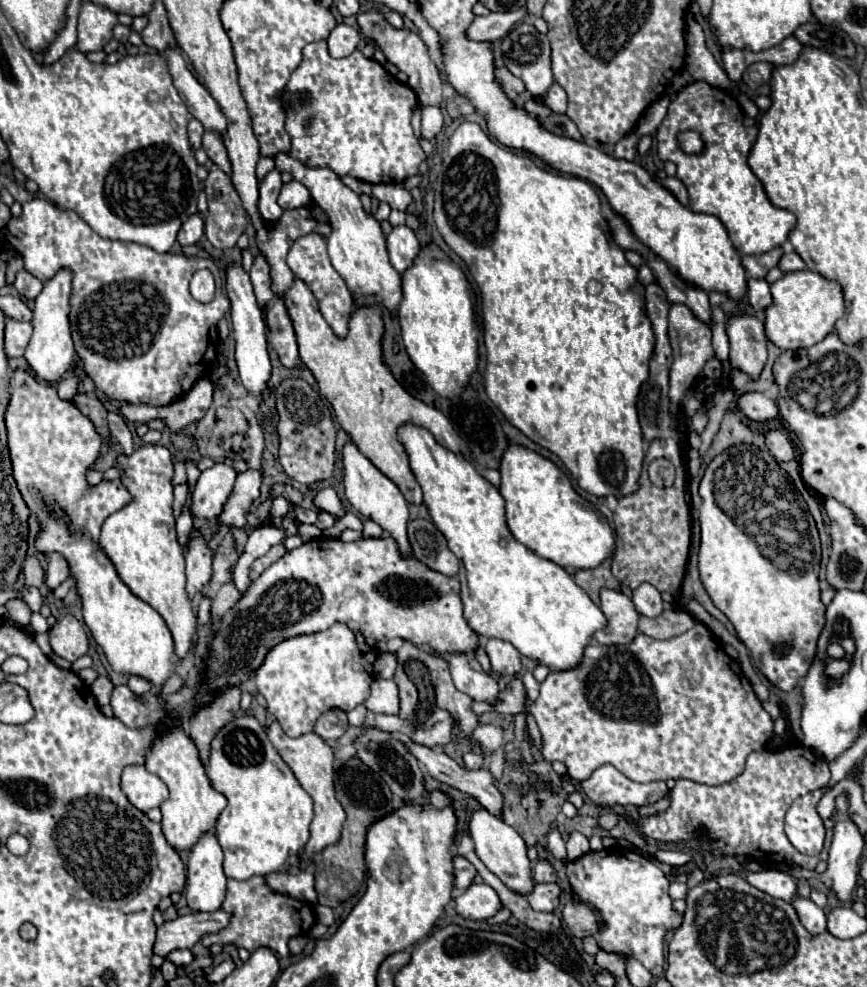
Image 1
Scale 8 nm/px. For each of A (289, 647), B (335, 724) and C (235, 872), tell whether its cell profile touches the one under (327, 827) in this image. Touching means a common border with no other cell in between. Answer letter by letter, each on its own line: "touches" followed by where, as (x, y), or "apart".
A: touches (285, 731)
B: touches (321, 737)
C: touches (297, 781)

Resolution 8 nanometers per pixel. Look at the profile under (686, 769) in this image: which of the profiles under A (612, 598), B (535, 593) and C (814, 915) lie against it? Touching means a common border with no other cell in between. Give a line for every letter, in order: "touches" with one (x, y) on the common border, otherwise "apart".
A: touches (615, 644)
B: touches (579, 664)
C: apart

